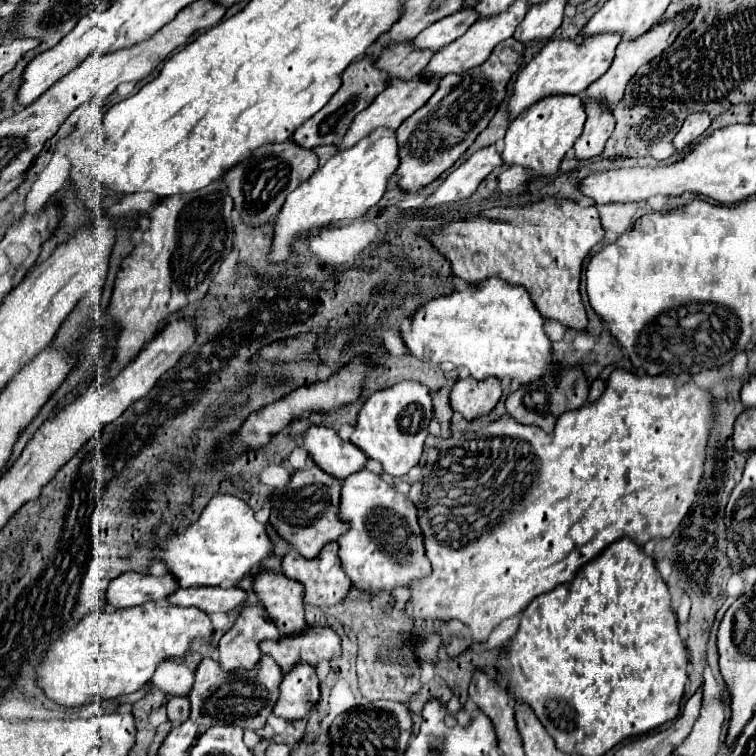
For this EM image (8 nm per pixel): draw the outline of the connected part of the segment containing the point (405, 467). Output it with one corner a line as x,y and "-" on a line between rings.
402,381
388,389
372,393
358,413
354,433
348,437
368,459
374,459
382,465
382,471
392,477
406,475
424,449
424,439
428,437
428,423
432,419
432,401
430,393
418,381

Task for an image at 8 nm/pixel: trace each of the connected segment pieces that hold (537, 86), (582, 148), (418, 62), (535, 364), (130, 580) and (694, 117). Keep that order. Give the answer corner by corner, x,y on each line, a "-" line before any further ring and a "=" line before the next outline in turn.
598,33
592,37
586,35
578,39
548,39
546,45
540,49
540,53
520,71
514,83
514,95
508,105
510,117
514,119
526,109
526,105
532,105
540,101
540,97
548,97
552,93
572,93
572,95
584,93
586,87
592,85
610,67
620,39
622,33
=
588,101
586,123
582,135
576,139
576,159
590,159
604,151
604,145
614,129
614,115
602,101
=
412,41
396,43
396,45
388,45
388,49
382,51
382,57
376,61
376,67
386,71
390,79
394,77
412,79
412,77
418,77
426,69
432,55
434,51
416,49
=
498,277
418,307
410,319
410,331
402,333
402,341
420,361
438,365
450,361
456,367
466,367
478,381
508,377
526,385
540,379
552,361
552,343
544,333
544,317
540,317
524,289
516,289
=
128,571
108,585
106,603
116,609
126,609
148,601
164,601
172,591
176,591
176,581
168,575
154,577
=
692,113
686,117
682,129
674,137
674,145
678,151
686,149
688,143
692,143
698,135
702,135
710,127
710,117
708,113

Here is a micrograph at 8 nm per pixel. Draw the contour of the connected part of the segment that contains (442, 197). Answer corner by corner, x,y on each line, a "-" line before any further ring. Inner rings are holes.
494,145
478,149
472,157
468,157
444,179
438,191
432,193
422,207
454,203
470,197
478,189
478,185
500,165
502,165
502,157

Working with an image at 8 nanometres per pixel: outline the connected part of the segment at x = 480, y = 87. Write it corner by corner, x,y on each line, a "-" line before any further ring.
516,39
498,43
482,65
464,73
450,73
440,79
440,87
434,97
398,127
400,167
396,173
400,175
398,185
404,191
414,193
432,183
464,155
478,133
488,127
490,119
498,111
498,105
504,101
508,81
524,63
524,51
526,47

